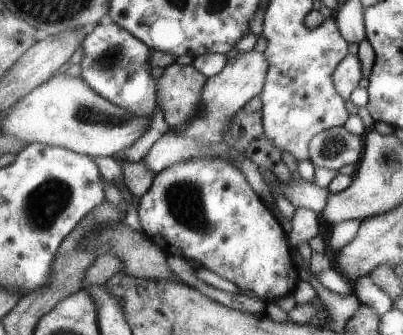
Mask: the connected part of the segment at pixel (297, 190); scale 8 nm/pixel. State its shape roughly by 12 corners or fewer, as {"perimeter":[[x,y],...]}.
{"perimeter":[[301,179],[279,190],[294,208],[316,215],[327,202],[328,187]]}

